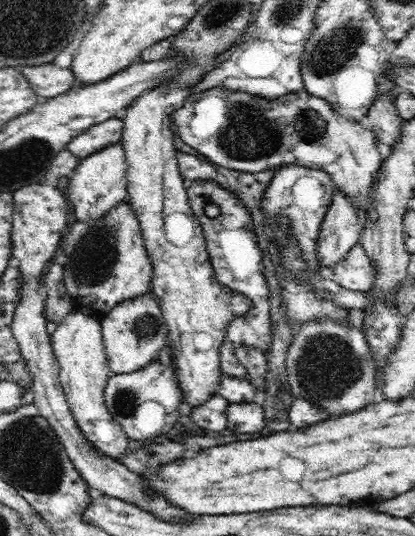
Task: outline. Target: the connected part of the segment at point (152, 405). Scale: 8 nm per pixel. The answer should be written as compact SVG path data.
M170 347L163 348L159 358L145 368L112 376L107 381L104 397L114 420L131 440L163 439L184 410L183 392L176 379Z

